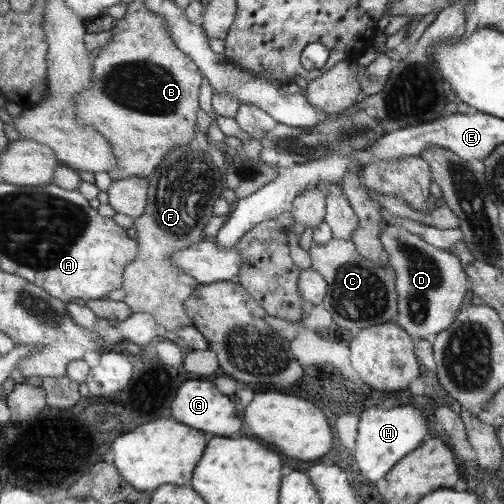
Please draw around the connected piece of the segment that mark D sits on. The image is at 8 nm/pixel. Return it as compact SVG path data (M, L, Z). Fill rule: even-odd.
M387 224L378 232L378 241L387 253L388 266L395 274L398 300L397 316L393 322L417 340L433 337L445 330L470 287L459 260L449 250L433 247L402 227Z

